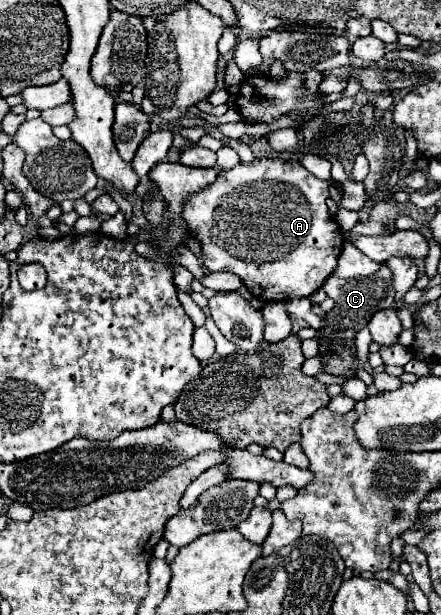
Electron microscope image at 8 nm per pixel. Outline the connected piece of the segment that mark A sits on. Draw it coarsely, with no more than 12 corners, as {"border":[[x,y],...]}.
{"border":[[299,162],[221,170],[183,204],[209,272],[317,292],[343,230]]}

